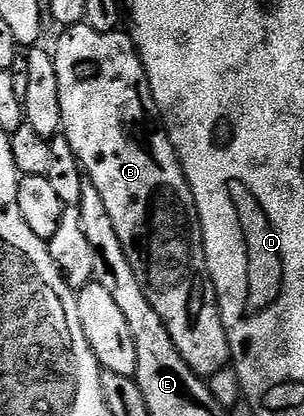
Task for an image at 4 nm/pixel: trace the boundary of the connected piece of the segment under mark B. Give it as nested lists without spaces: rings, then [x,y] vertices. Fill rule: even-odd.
[[[82,23],[70,25],[62,33],[65,34],[58,39],[57,49],[52,50],[59,79],[61,133],[71,143],[84,176],[99,191],[139,287],[143,287],[143,295],[147,295],[151,307],[163,319],[182,359],[198,377],[214,377],[230,364],[229,340],[217,305],[217,288],[205,265],[205,244],[195,199],[158,114],[141,56],[133,46],[132,36],[125,31],[104,33]]]

